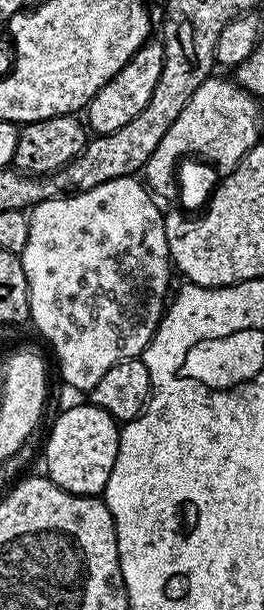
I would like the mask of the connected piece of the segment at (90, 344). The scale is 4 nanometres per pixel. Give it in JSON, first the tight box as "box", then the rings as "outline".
{"box":[19,176,171,392],"outline":[[[130,176],[119,180],[107,180],[107,184],[99,184],[87,192],[62,196],[55,200],[43,200],[38,206],[28,211],[27,248],[23,248],[19,257],[29,285],[29,316],[32,325],[37,325],[38,332],[53,345],[53,350],[57,353],[57,362],[61,365],[62,380],[77,390],[82,390],[82,392],[93,390],[95,384],[99,384],[99,379],[107,373],[107,368],[119,364],[124,358],[144,355],[147,344],[152,340],[153,333],[156,332],[161,322],[161,316],[167,309],[171,259],[165,231],[165,214],[157,205],[159,205],[158,199],[150,193],[144,181]]]}

